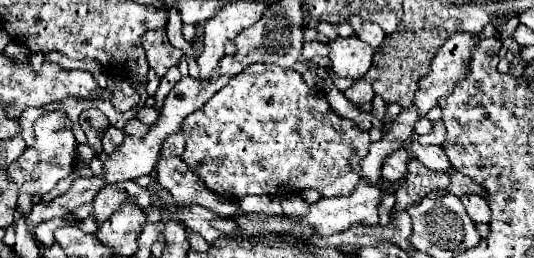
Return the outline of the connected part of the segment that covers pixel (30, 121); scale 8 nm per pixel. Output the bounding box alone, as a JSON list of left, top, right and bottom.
[19,108,43,146]

